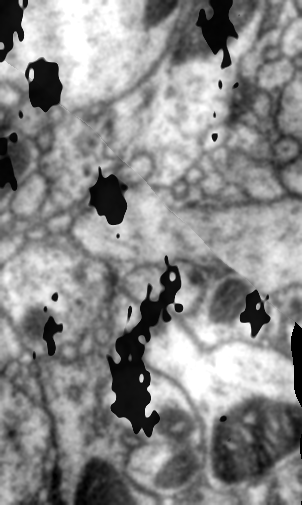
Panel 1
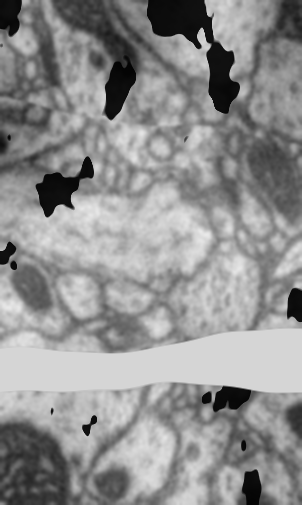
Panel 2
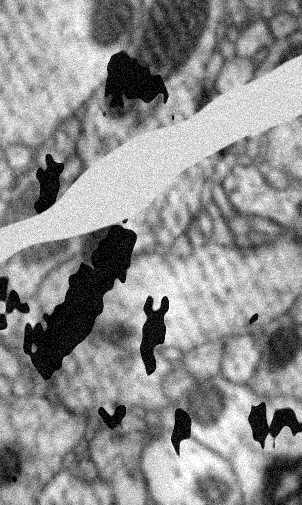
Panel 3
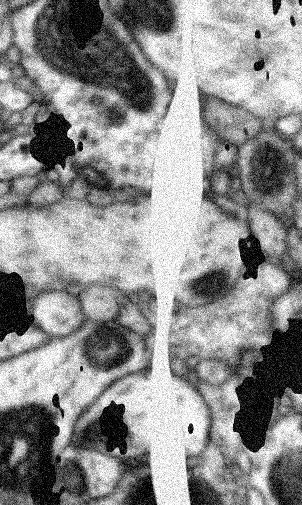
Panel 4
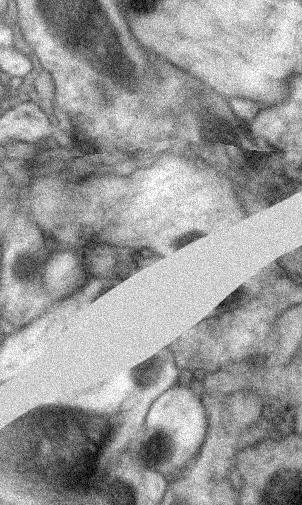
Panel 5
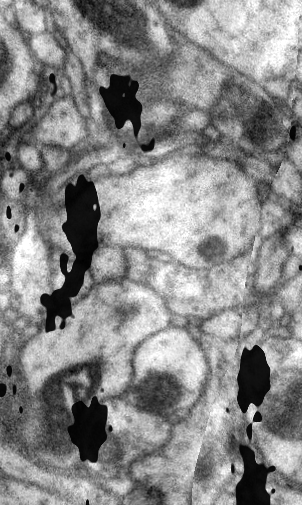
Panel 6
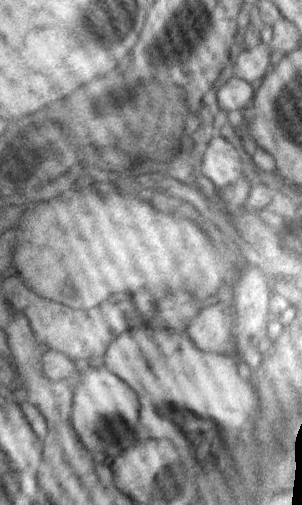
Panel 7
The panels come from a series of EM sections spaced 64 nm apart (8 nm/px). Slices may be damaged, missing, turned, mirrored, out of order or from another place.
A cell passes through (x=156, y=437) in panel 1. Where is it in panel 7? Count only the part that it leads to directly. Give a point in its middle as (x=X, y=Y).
(x=103, y=409)

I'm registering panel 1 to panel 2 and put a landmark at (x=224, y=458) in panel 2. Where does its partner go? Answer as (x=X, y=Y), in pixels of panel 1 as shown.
(x=46, y=395)

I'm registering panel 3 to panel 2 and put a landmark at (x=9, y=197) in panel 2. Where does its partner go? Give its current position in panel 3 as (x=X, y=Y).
(x=295, y=261)

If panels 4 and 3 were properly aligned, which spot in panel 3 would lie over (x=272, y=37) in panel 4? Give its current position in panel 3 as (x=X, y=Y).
(x=36, y=48)

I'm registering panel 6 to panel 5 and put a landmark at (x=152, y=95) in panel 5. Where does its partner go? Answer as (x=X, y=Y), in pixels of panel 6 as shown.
(x=197, y=86)

